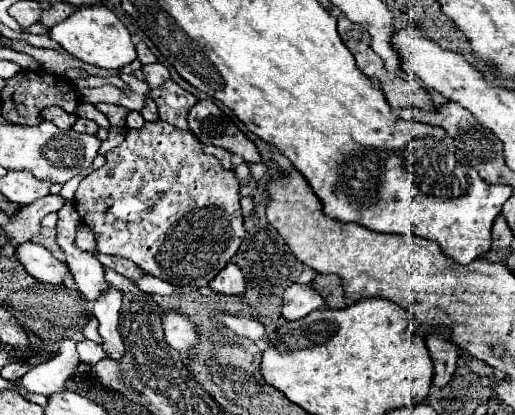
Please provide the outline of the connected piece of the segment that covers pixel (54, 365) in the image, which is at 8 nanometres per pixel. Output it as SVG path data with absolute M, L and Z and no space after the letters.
M61 339L59 343L61 353L37 367L31 367L23 379L21 385L31 391L31 393L43 393L49 397L49 393L63 391L65 383L73 377L77 365L79 365L79 355L75 351L75 343L71 339Z

